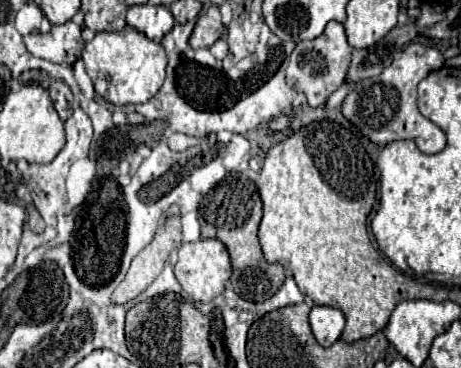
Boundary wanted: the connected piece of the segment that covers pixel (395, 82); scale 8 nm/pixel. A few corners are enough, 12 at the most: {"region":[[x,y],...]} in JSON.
{"region":[[410,43],[363,79],[341,113],[375,145],[413,139],[439,153],[445,133],[417,109],[417,83],[444,66]]}

